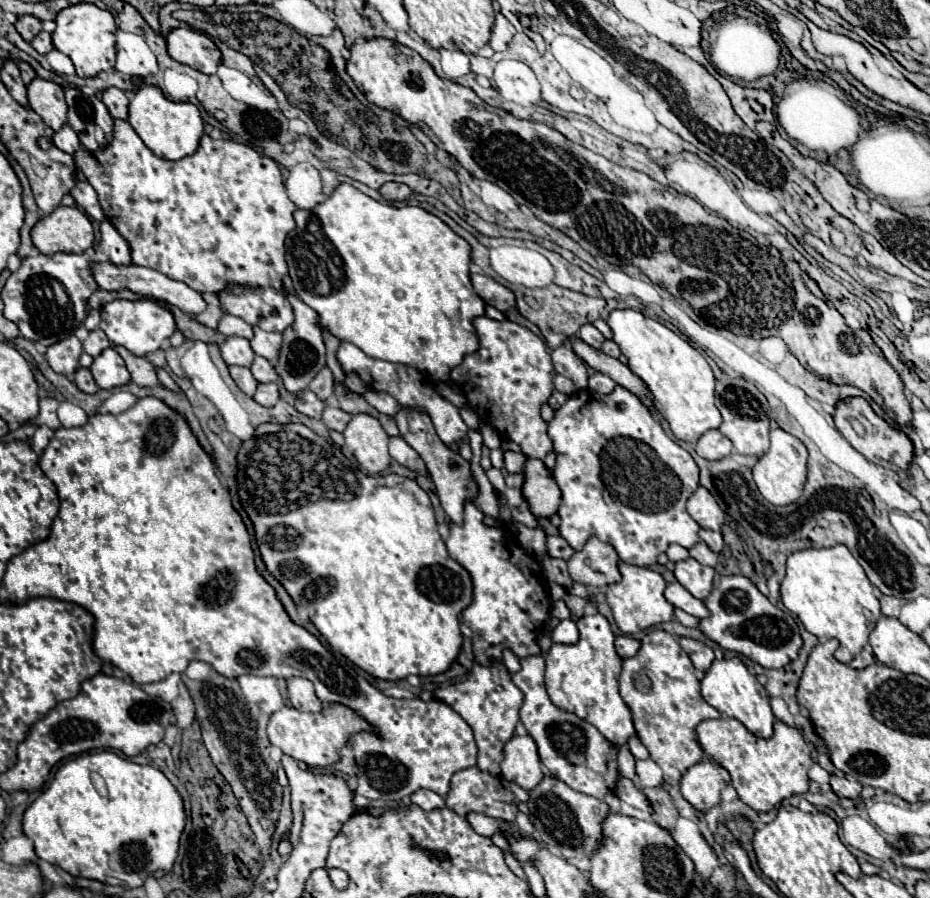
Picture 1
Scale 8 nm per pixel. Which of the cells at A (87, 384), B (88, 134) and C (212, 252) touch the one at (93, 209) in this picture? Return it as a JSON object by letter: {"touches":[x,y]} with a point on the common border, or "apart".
{"A":"apart","B":"apart","C":{"touches":[97,198]}}

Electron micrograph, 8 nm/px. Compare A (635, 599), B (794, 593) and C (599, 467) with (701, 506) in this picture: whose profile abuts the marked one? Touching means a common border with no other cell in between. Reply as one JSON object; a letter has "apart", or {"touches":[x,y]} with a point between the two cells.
{"A":"apart","B":"apart","C":{"touches":[689,513]}}

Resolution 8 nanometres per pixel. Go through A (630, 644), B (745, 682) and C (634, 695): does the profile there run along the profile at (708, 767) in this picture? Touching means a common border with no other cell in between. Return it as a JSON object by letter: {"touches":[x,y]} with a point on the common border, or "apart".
{"A":"apart","B":"apart","C":{"touches":[687,769]}}

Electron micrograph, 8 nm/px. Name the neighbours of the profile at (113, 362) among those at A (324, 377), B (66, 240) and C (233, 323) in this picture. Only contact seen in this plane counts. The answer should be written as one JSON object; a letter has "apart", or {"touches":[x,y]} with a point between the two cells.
{"A":"apart","B":"apart","C":"apart"}

